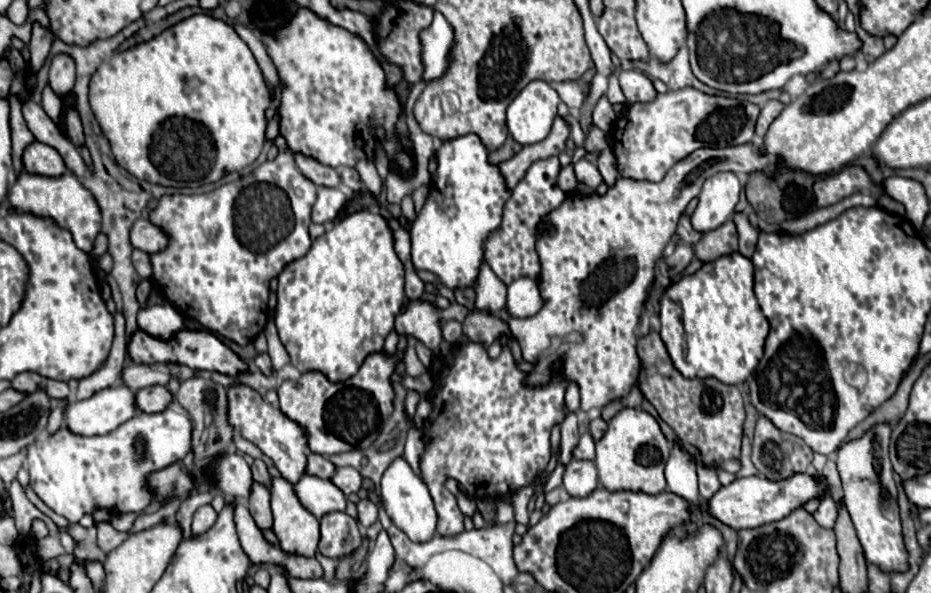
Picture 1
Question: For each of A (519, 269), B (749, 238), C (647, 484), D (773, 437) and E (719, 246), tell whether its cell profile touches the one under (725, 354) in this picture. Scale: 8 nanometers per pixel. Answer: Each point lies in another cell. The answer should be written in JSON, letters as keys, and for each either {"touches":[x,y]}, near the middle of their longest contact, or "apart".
{"A":"apart","B":{"touches":[743,255]},"C":"apart","D":"apart","E":{"touches":[720,256]}}

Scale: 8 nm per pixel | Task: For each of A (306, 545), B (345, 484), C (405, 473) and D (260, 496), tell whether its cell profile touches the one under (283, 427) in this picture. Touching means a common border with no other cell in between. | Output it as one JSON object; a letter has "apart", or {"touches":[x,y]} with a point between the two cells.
{"A":{"touches":[286,480]},"B":"apart","C":"apart","D":"apart"}

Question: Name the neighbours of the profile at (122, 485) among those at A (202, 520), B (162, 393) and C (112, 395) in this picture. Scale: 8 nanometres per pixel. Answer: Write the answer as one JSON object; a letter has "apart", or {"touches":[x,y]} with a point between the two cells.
{"A":"apart","B":{"touches":[153,412]},"C":{"touches":[98,434]}}

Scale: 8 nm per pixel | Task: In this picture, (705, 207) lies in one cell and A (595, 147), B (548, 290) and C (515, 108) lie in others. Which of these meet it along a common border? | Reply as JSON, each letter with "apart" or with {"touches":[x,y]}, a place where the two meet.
{"A":"apart","B":{"touches":[713,175]},"C":"apart"}

